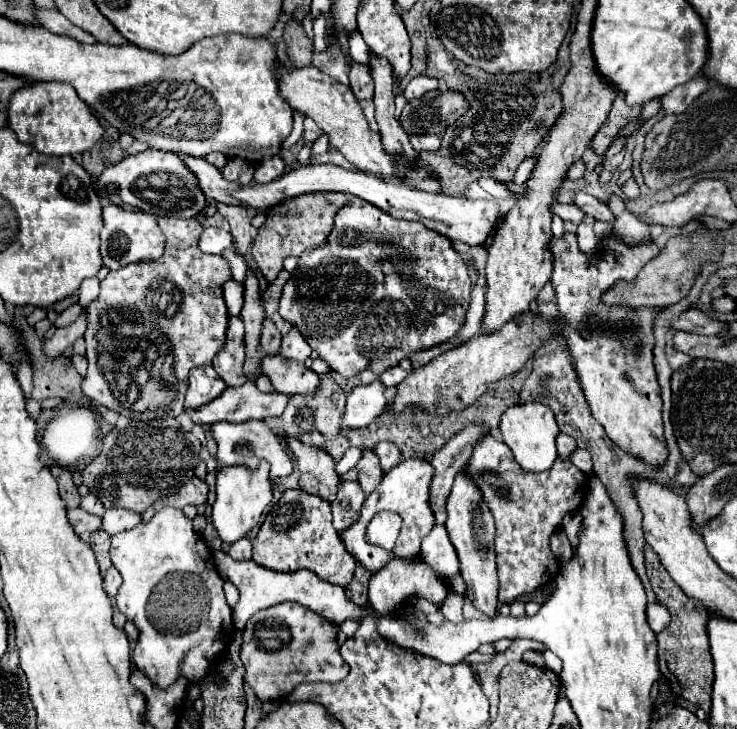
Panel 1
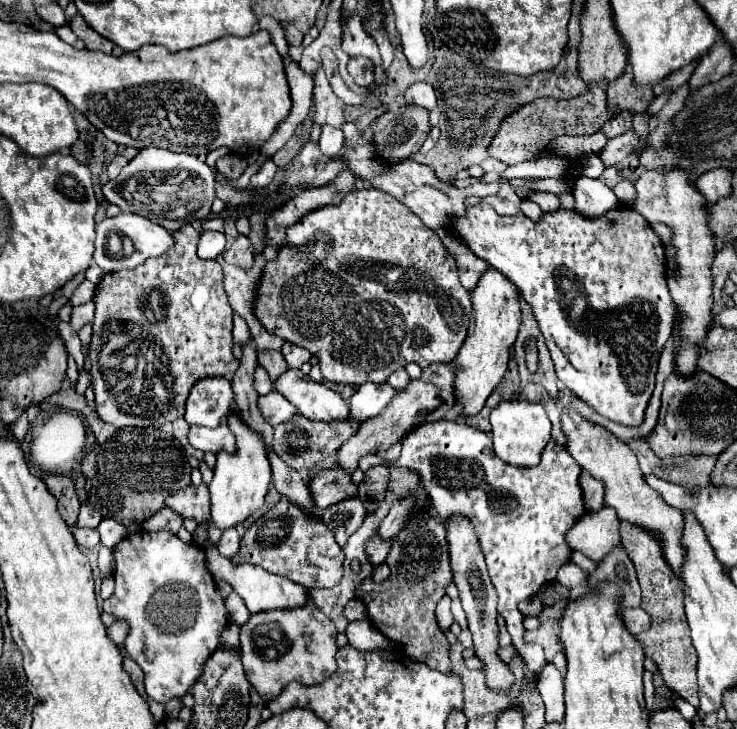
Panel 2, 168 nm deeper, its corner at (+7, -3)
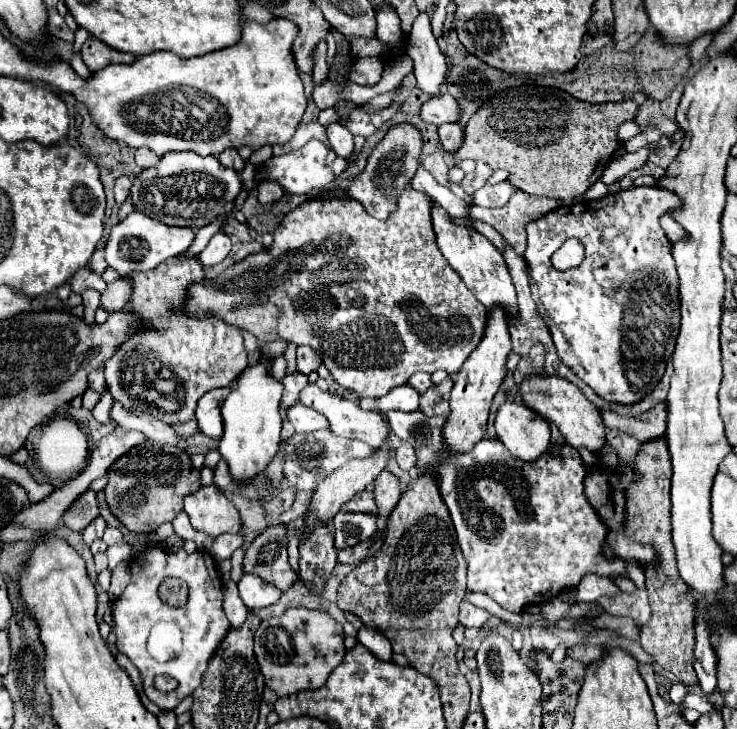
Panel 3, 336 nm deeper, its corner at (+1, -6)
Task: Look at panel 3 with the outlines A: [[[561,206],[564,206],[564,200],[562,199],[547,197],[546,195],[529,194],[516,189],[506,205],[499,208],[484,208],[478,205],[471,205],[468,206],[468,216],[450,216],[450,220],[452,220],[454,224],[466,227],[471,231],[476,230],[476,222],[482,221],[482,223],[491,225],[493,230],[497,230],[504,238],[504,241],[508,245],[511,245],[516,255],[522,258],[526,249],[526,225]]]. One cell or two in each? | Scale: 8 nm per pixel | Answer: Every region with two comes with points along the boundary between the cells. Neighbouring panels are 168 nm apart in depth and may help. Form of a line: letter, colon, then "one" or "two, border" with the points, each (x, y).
A: one

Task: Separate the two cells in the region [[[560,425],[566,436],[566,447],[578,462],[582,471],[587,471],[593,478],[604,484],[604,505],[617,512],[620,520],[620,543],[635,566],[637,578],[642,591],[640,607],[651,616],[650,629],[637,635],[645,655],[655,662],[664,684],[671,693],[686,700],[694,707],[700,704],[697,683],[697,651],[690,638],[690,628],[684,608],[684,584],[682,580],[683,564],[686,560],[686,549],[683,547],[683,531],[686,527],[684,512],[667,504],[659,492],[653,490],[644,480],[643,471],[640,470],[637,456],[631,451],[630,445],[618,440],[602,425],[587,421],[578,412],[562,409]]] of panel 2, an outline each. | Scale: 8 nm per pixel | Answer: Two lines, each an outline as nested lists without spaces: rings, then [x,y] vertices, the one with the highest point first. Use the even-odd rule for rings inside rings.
[[[562,409],[560,425],[566,436],[569,454],[578,462],[582,471],[589,472],[593,478],[604,484],[604,505],[615,510],[620,521],[629,522],[655,536],[664,560],[671,571],[681,578],[687,554],[682,542],[686,527],[684,512],[667,504],[659,492],[647,484],[630,445],[618,440],[618,437],[610,434],[602,425],[593,424],[582,418],[578,412],[568,409]]]
[[[620,521],[620,543],[635,566],[642,591],[640,607],[651,616],[650,629],[637,635],[645,655],[655,662],[664,684],[671,693],[694,707],[700,704],[697,683],[697,651],[690,638],[690,628],[684,608],[684,584],[664,560],[659,542],[629,522]]]

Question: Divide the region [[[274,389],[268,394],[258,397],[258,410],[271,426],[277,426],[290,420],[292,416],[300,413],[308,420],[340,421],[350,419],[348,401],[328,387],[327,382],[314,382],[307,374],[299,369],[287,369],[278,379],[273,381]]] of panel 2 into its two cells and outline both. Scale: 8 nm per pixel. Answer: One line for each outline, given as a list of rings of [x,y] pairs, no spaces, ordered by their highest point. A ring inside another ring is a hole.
[[[287,369],[273,384],[274,390],[285,396],[308,420],[350,419],[348,401],[328,387],[327,382],[314,382],[299,369]]]
[[[274,389],[272,392],[258,397],[258,410],[261,411],[261,415],[273,427],[287,422],[292,416],[298,414],[293,404]]]

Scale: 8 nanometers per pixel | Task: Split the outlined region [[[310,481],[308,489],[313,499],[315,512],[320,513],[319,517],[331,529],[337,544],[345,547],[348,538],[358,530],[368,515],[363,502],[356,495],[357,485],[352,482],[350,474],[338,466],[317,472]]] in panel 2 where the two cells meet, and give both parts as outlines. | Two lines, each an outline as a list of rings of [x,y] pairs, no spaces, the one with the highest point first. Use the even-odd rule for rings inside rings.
[[[338,466],[317,472],[310,481],[308,489],[317,513],[357,494],[357,485],[350,474]]]
[[[356,495],[342,503],[332,504],[322,511],[319,517],[331,529],[337,544],[345,547],[348,538],[363,524],[367,515],[363,502]]]

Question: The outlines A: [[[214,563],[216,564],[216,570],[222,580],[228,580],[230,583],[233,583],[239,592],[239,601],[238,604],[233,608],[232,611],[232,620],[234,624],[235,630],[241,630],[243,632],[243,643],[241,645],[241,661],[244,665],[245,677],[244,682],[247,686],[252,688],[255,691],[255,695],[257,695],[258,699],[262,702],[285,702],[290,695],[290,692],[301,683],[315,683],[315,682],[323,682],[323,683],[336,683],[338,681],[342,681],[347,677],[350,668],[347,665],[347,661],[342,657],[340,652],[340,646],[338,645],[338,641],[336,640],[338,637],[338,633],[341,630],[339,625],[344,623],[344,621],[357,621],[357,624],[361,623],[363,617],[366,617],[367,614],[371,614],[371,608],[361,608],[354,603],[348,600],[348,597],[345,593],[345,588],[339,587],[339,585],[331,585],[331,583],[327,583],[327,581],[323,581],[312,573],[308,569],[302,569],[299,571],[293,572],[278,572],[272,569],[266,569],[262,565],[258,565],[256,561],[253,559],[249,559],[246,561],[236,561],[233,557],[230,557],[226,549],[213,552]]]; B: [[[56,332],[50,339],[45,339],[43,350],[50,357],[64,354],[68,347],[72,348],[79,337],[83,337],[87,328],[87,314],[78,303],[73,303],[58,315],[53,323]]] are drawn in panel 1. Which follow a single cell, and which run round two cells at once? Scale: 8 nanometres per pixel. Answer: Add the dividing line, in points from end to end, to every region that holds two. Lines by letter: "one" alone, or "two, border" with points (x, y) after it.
A: two, border (338, 625), (302, 604), (295, 601), (285, 601), (258, 610), (244, 624), (242, 630)
B: two, border (83, 310), (70, 324), (56, 328)

